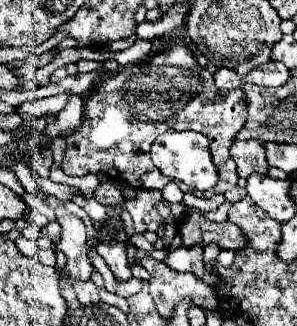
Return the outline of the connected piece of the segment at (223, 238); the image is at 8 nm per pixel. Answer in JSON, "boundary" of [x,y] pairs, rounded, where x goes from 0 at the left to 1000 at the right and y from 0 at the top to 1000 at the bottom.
{"boundary":[[[650,638],[596,693],[596,718],[609,724],[609,755],[657,748],[731,748],[744,767],[825,767],[832,736],[791,687],[724,687],[684,669],[677,644]]]}

